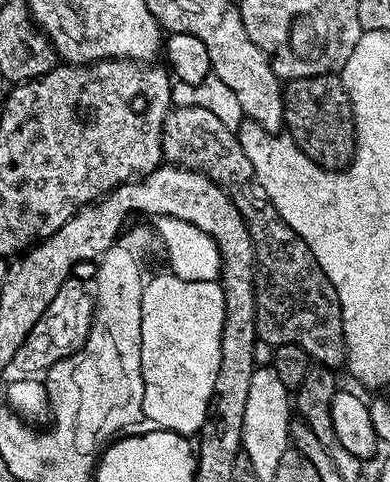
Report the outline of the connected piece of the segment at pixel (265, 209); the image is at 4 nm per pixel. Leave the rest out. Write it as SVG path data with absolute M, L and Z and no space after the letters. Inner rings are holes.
M176 106L169 110L164 127L162 128L162 152L163 161L173 166L181 166L187 170L193 170L199 174L204 174L214 184L221 186L230 196L232 203L238 208L238 212L246 220L246 228L252 237L252 243L256 249L256 265L254 275L256 280L256 336L261 343L264 342L268 348L275 348L286 344L298 344L308 353L309 359L325 362L328 366L343 367L346 362L346 351L344 348L344 325L340 315L340 301L338 292L334 292L334 284L322 272L314 252L282 220L278 208L266 196L262 184L256 182L256 173L250 164L250 159L246 157L246 152L242 148L237 131L226 128L214 112L206 112L206 108L197 106Z

